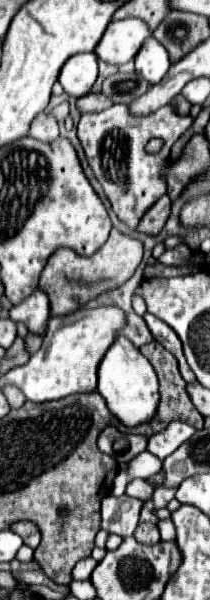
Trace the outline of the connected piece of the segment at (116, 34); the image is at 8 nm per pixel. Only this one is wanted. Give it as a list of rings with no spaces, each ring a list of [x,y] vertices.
[[[141,19],[111,21],[95,47],[95,55],[111,65],[127,63],[137,55],[147,37],[151,37],[151,29]]]

